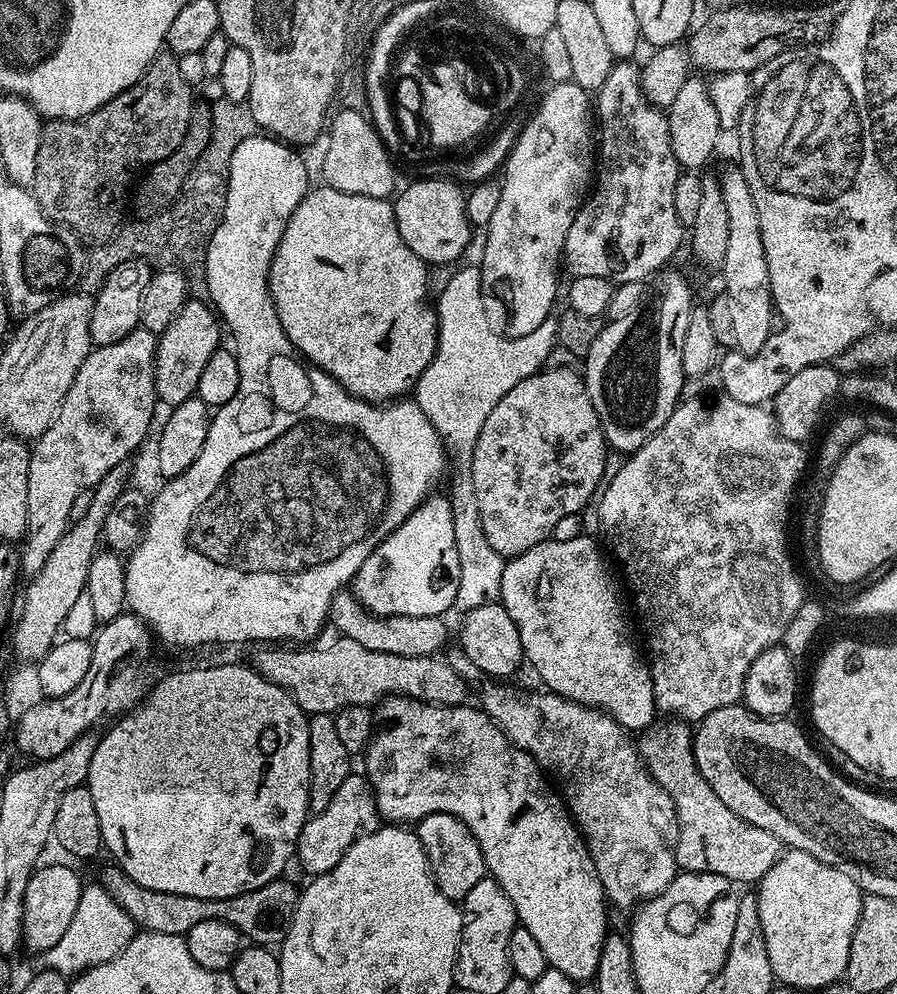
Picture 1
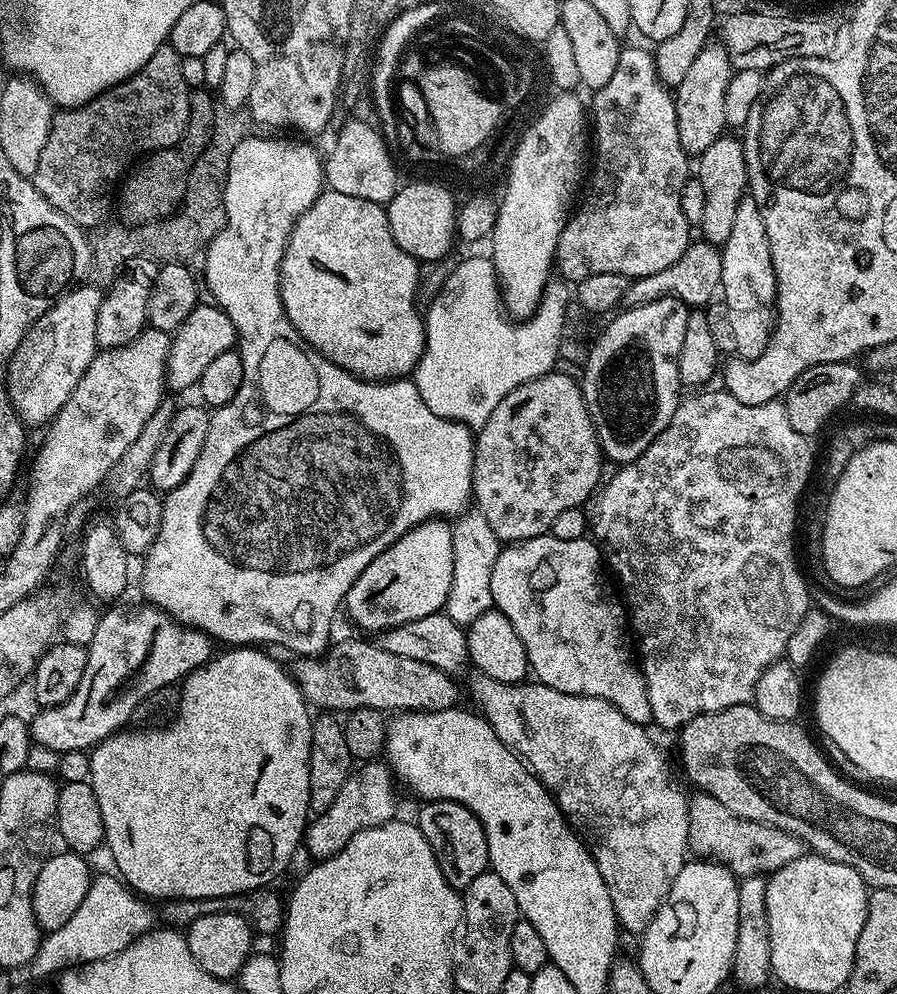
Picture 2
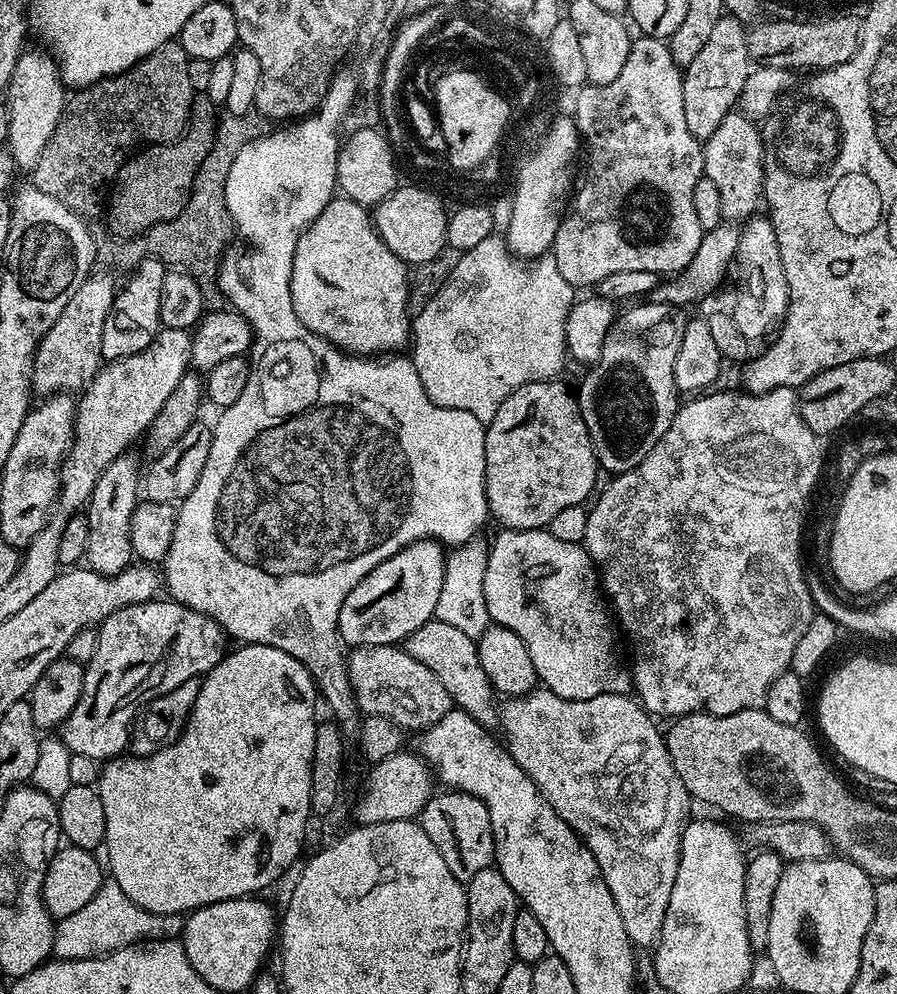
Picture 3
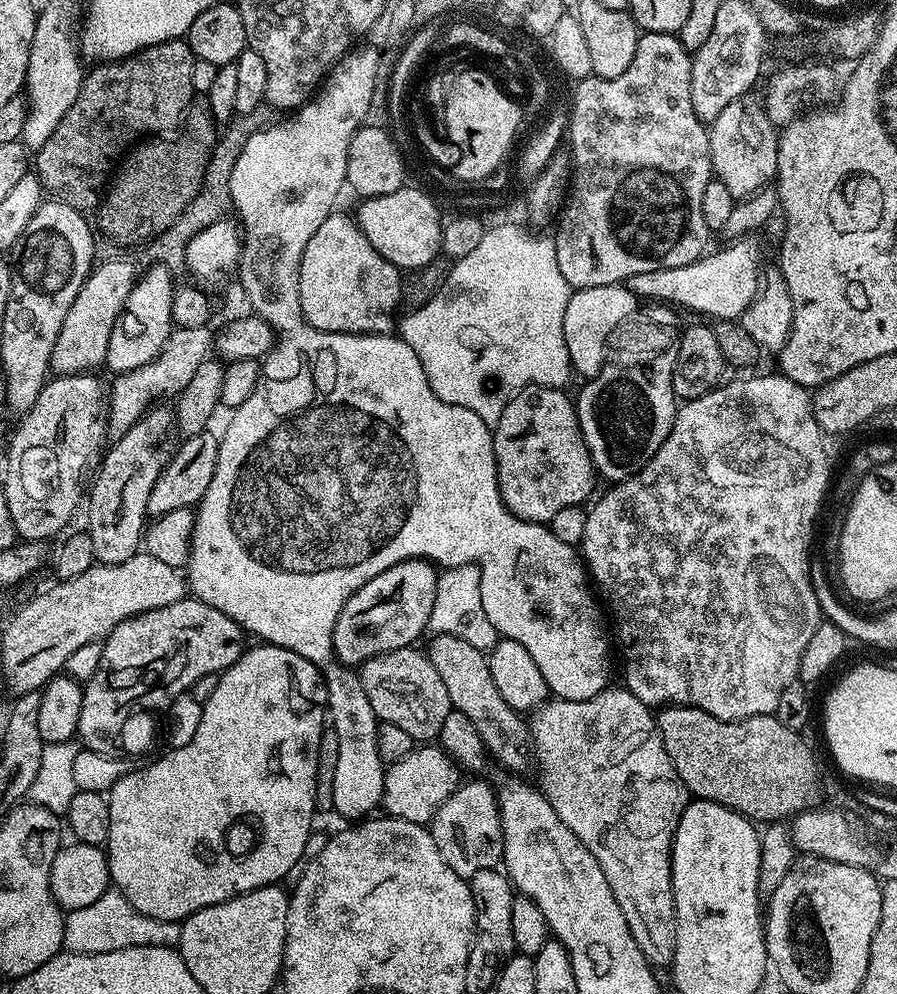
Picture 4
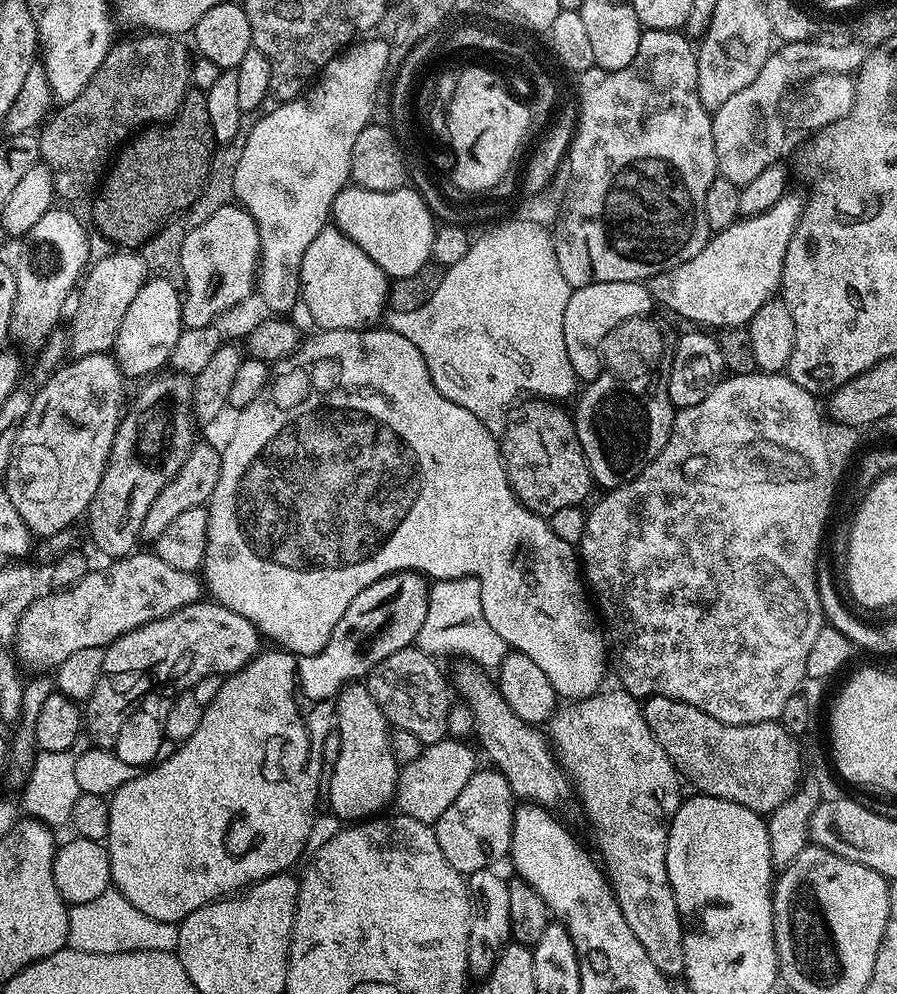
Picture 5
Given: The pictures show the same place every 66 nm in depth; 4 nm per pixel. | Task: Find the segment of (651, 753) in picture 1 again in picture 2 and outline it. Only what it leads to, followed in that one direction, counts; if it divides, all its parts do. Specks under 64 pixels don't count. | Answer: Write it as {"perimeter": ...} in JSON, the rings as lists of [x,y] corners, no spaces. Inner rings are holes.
{"perimeter":[[[707,794],[693,795],[688,801],[688,846],[691,855],[723,864],[737,878],[764,876],[806,855],[806,845],[794,834],[778,830],[772,824],[759,824],[735,816],[718,798]]]}

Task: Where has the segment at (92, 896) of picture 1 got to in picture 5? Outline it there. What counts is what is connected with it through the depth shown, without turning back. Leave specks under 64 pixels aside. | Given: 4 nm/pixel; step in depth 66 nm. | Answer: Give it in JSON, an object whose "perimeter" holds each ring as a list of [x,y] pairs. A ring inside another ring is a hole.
{"perimeter":[[[109,890],[98,894],[94,902],[74,904],[68,910],[68,944],[86,954],[126,954],[127,952],[170,952],[178,946],[178,927],[158,922],[142,914],[121,892]]]}

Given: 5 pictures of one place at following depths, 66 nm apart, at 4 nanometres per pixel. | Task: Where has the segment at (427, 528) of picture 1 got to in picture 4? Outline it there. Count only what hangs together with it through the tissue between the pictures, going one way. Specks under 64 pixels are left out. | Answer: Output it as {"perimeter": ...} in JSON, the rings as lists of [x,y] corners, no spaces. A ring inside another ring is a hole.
{"perimeter":[[[418,559],[403,560],[370,578],[370,582],[366,582],[366,586],[359,588],[346,606],[342,606],[342,614],[338,614],[332,635],[335,659],[340,659],[344,666],[359,666],[371,656],[413,647],[428,627],[437,575],[437,569],[429,561]]]}

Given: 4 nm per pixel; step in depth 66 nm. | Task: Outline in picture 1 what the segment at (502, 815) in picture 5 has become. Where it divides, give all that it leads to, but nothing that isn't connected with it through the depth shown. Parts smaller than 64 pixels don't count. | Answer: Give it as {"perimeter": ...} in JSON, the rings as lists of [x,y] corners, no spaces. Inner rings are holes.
{"perimeter":[[[439,812],[418,821],[414,831],[424,847],[434,882],[438,890],[446,894],[446,898],[463,901],[464,896],[470,894],[470,890],[474,890],[475,884],[485,879],[484,855],[464,822],[454,818],[452,814]]]}

